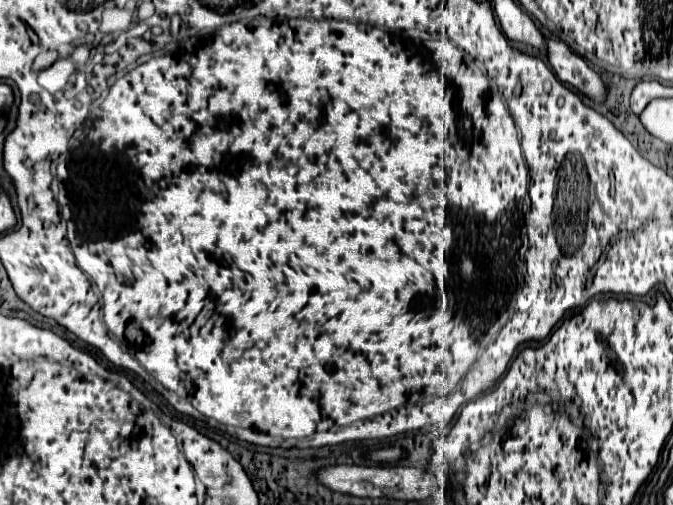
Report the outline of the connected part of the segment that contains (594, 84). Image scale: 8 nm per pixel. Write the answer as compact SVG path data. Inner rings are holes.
M545 38L547 42L547 58L557 78L565 84L575 86L585 96L601 102L605 98L605 86L597 72L593 72L581 56L569 50L569 46L561 40Z

